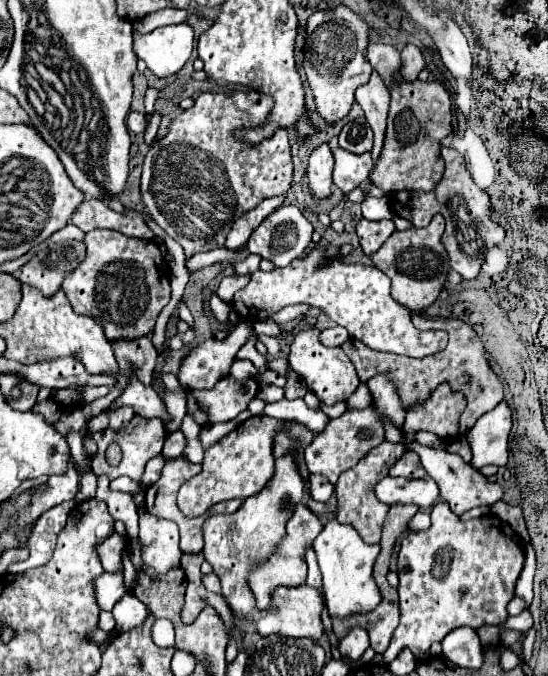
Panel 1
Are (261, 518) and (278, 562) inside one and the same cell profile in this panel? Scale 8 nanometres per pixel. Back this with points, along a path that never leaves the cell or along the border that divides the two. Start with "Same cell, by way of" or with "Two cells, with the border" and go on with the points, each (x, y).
Two cells, with the border (252, 570), (254, 565), (265, 563), (266, 559), (273, 555), (278, 543), (283, 542), (286, 523), (290, 517)

